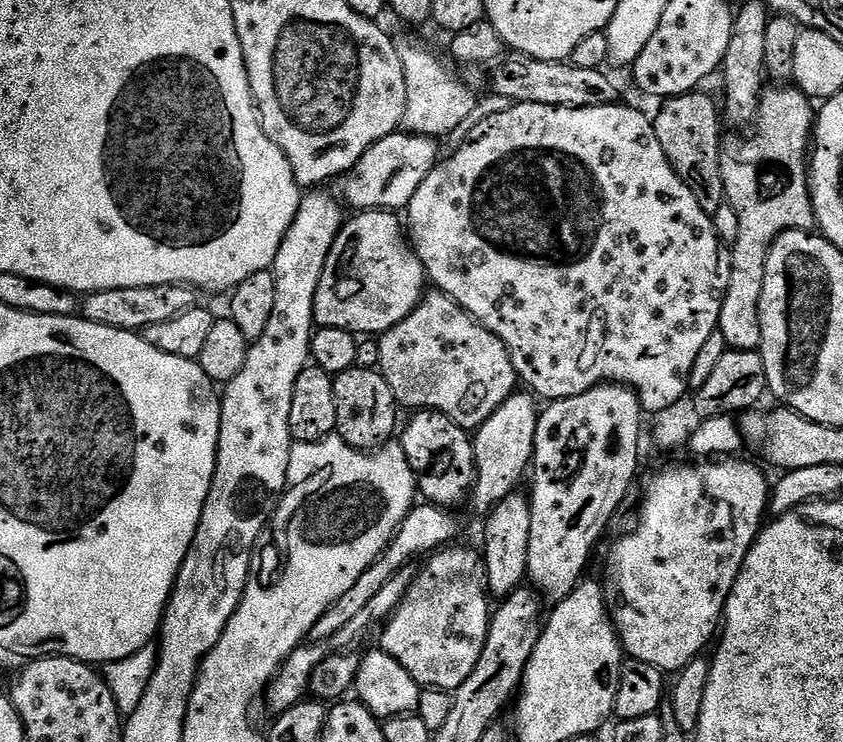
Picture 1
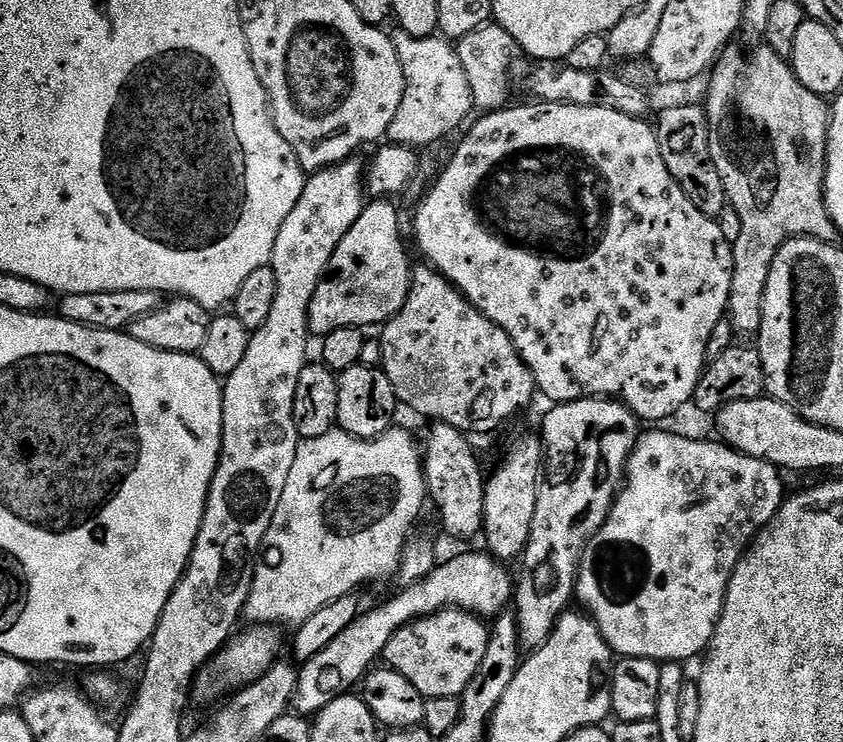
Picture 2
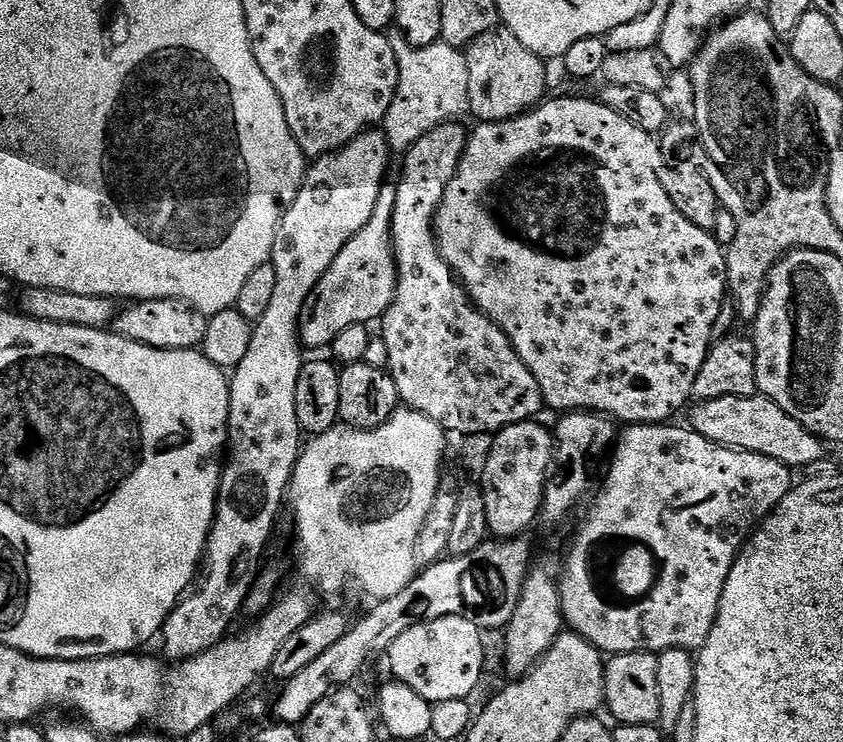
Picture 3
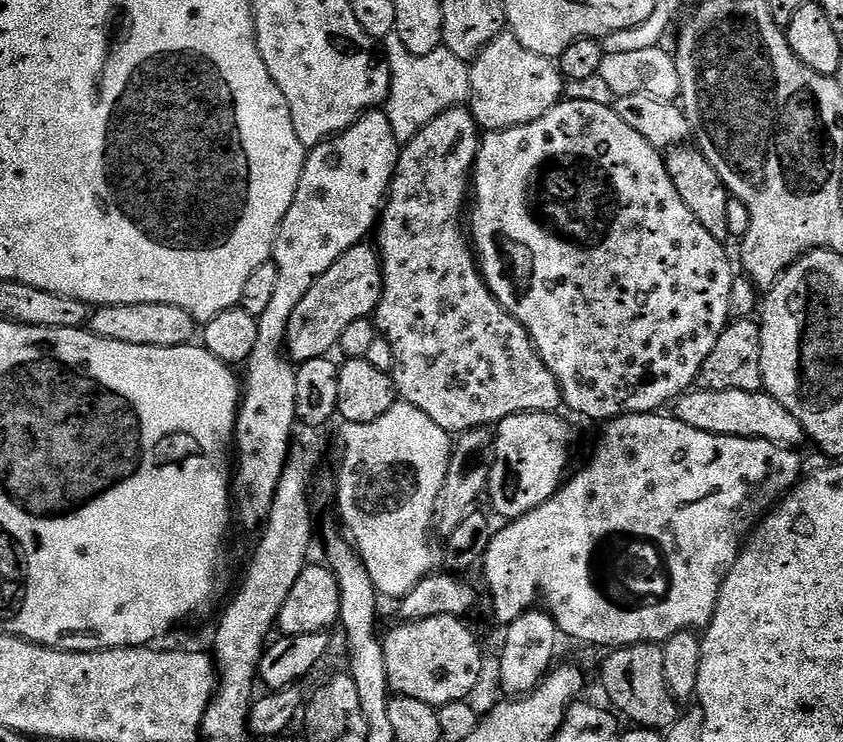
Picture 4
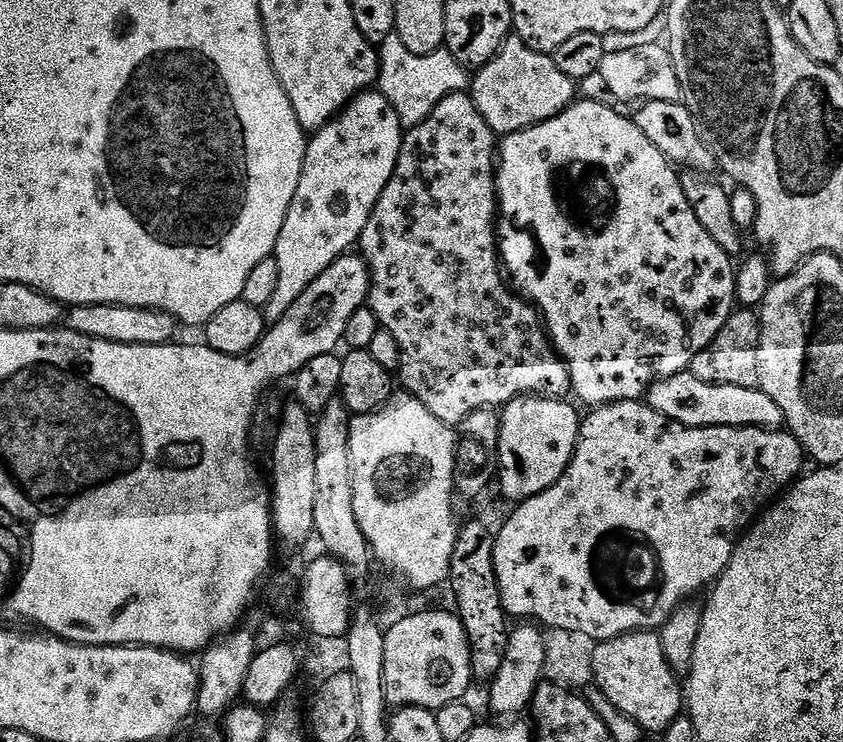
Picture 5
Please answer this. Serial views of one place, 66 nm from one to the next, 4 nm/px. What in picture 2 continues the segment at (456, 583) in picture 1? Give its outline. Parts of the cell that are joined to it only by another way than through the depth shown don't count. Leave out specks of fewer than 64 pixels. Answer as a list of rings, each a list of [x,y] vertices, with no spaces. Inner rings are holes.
[[[445,608],[443,612],[435,612],[433,616],[424,616],[421,620],[416,620],[413,624],[407,624],[402,630],[398,630],[390,638],[390,642],[386,646],[386,650],[382,654],[386,661],[387,667],[398,670],[398,674],[402,674],[402,678],[406,678],[420,693],[427,699],[440,699],[459,697],[466,690],[468,685],[468,677],[470,675],[470,664],[468,668],[468,643],[472,640],[472,632],[480,632],[484,628],[485,621],[481,617],[473,616],[471,612],[463,611],[459,608]]]

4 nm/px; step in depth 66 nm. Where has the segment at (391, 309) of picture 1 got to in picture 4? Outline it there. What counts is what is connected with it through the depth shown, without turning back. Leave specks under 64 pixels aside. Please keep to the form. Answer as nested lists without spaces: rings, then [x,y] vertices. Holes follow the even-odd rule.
[[[371,243],[355,244],[298,302],[294,314],[290,314],[286,352],[293,361],[309,360],[319,356],[328,356],[331,348],[335,349],[342,338],[342,330],[350,326],[350,322],[369,319],[375,313],[382,294],[382,270],[380,269],[380,253]]]

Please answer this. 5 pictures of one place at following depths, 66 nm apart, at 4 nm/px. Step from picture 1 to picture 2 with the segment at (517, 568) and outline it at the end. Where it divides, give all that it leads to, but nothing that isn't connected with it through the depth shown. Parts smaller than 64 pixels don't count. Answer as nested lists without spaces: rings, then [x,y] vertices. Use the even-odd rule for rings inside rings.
[[[539,435],[524,436],[504,456],[496,473],[484,485],[484,530],[487,551],[501,562],[519,561],[530,542],[530,526],[534,522],[534,506],[544,470],[544,441]]]

